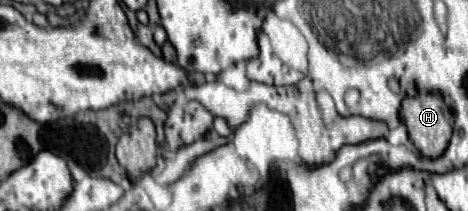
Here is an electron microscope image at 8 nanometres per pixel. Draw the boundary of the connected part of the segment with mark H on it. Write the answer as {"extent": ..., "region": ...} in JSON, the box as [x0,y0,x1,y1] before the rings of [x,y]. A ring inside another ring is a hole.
{"extent":[402,93,452,157],"region":[[[422,93],[402,101],[402,119],[422,155],[438,157],[452,137],[452,111],[438,93]]]}

